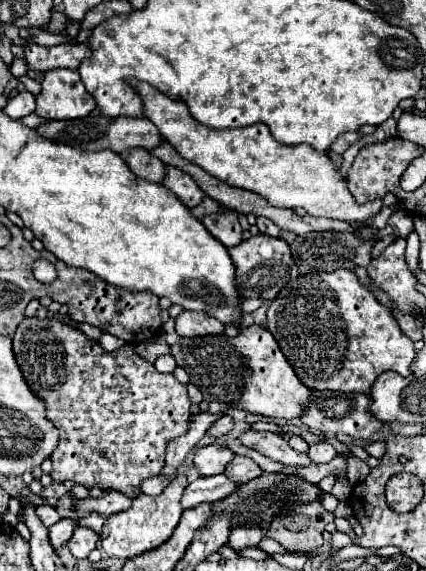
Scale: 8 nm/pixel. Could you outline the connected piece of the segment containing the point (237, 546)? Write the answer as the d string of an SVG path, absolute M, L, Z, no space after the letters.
M238 526L230 532L228 546L234 550L244 550L244 548L254 548L262 540L262 530L258 526Z

